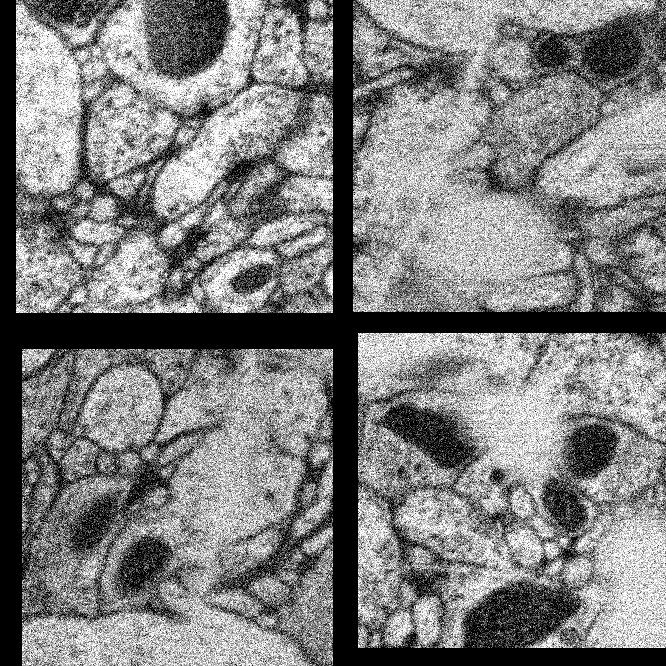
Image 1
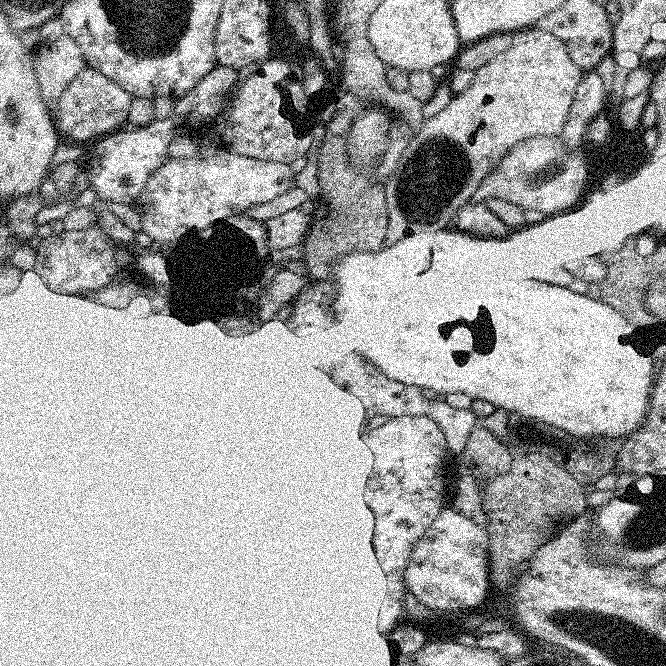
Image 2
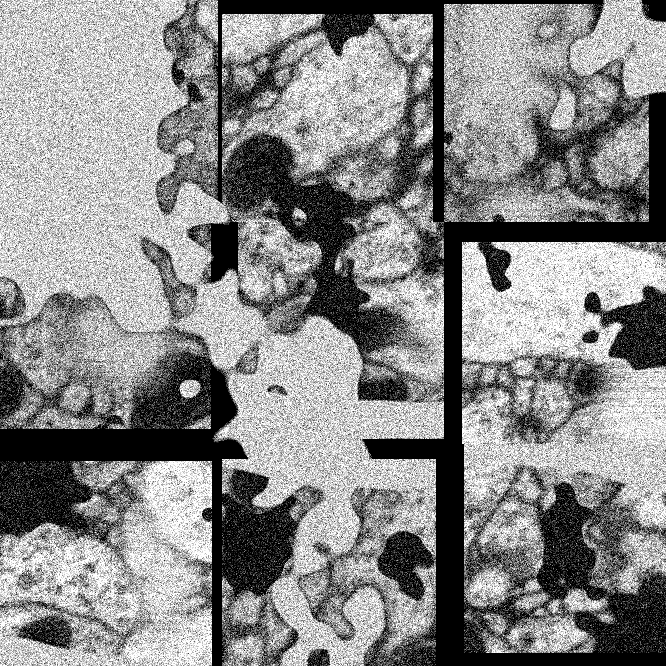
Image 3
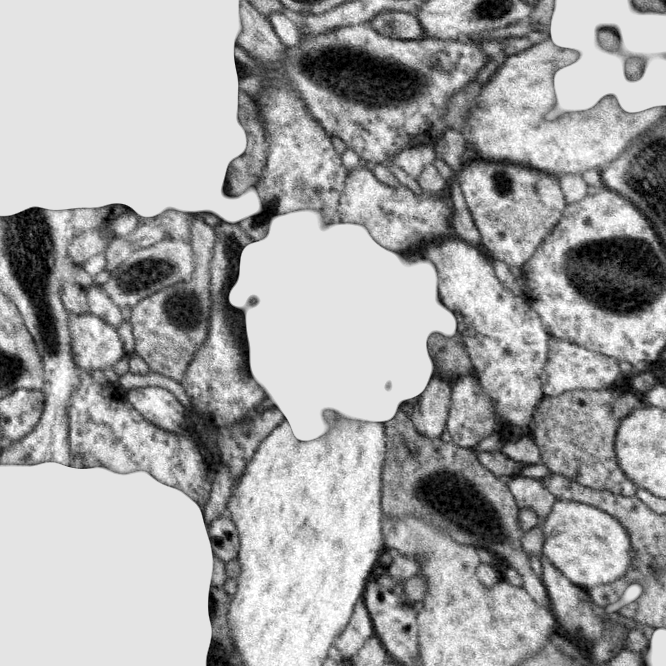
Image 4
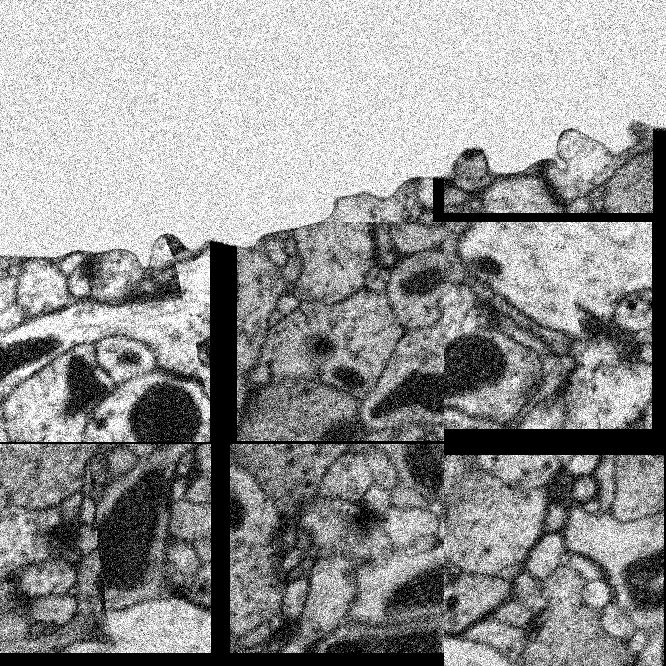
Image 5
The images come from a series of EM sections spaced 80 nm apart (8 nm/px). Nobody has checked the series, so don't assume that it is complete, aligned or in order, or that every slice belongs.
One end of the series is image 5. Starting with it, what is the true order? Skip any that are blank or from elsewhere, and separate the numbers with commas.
5, 4, 1, 3, 2

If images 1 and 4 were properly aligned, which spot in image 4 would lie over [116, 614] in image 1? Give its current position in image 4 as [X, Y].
[374, 519]

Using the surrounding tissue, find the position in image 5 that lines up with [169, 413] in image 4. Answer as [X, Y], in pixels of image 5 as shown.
[537, 422]

